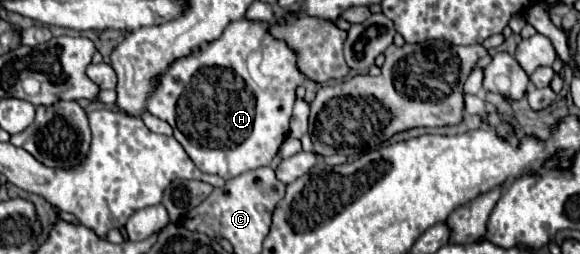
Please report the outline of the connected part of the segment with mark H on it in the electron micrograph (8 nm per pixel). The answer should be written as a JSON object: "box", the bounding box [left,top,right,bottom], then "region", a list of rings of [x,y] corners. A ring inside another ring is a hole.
{"box":[148,19,306,179],"region":[[[240,19],[230,23],[220,39],[208,43],[204,49],[188,57],[170,65],[170,69],[164,73],[158,89],[148,99],[148,111],[172,125],[174,137],[182,143],[194,165],[204,173],[216,173],[222,179],[234,179],[246,171],[270,165],[270,161],[276,157],[282,141],[288,135],[288,121],[296,101],[294,91],[298,85],[306,81],[306,77],[296,67],[294,51],[284,41],[276,41],[268,33],[268,23],[254,23],[248,19]],[[254,51],[262,53],[260,71],[266,77],[264,87],[260,87],[250,77],[246,67],[246,59]]]}

